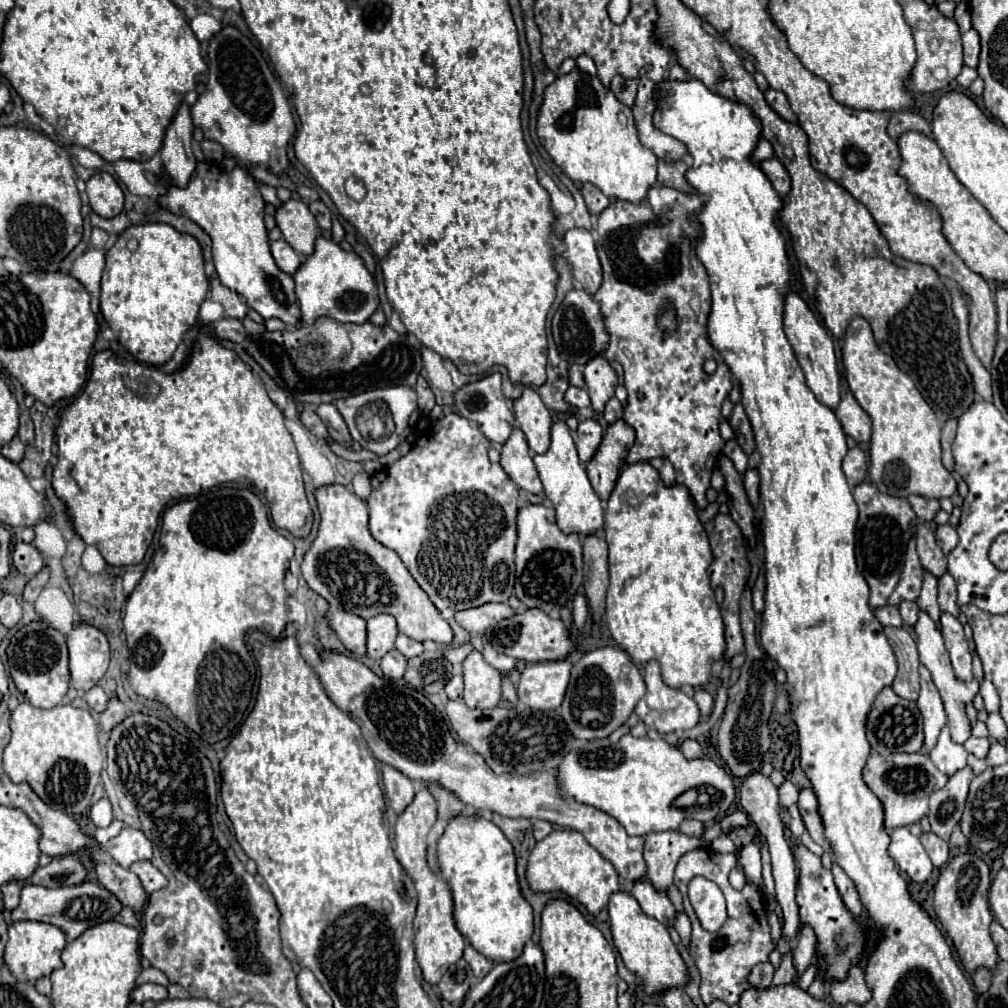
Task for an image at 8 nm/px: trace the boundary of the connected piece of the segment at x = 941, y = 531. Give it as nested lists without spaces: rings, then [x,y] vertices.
[[[950,524],[938,526],[936,542],[938,542],[938,546],[942,548],[944,554],[950,554],[956,548],[956,544],[958,544],[958,534],[956,534],[956,530]]]

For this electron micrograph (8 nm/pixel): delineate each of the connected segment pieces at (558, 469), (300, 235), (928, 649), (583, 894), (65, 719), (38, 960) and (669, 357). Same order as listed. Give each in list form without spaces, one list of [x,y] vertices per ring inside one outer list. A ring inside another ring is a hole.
[[[556,422],[552,426],[552,444],[546,454],[534,456],[536,470],[540,474],[544,494],[554,504],[556,510],[556,522],[564,534],[578,534],[578,536],[592,536],[598,534],[604,528],[604,510],[602,502],[596,496],[596,492],[590,486],[590,480],[586,476],[584,464],[580,464],[574,440],[568,432],[568,426],[564,422]]]
[[[288,200],[276,212],[276,224],[280,226],[284,240],[302,256],[314,252],[314,242],[318,238],[318,222],[308,206],[300,200]]]
[[[920,612],[920,618],[914,626],[914,632],[918,636],[918,652],[920,652],[920,662],[930,670],[932,674],[932,680],[944,700],[944,708],[946,708],[946,714],[948,714],[948,728],[950,728],[950,736],[954,742],[958,744],[964,744],[964,742],[971,736],[972,724],[966,716],[966,704],[970,704],[974,700],[974,696],[978,694],[978,680],[972,680],[970,684],[962,682],[956,678],[954,670],[952,670],[952,662],[950,662],[950,656],[944,648],[944,640],[942,640],[942,634],[936,630],[936,624],[932,622],[932,618],[926,614],[926,612]]]
[[[554,830],[550,836],[540,840],[530,852],[526,878],[534,892],[564,892],[594,916],[608,904],[610,894],[620,890],[614,866],[576,830]]]
[[[22,702],[10,718],[12,740],[4,748],[4,770],[14,784],[28,782],[30,788],[54,810],[70,816],[82,814],[90,806],[90,798],[102,774],[102,750],[98,744],[98,728],[88,710],[60,704],[44,710]]]
[[[14,922],[8,928],[10,940],[6,944],[4,952],[4,964],[10,968],[10,972],[22,980],[22,982],[36,982],[42,976],[50,976],[52,970],[62,966],[60,954],[64,946],[68,944],[66,934],[54,926],[54,924],[44,924],[44,922]]]
[[[654,186],[642,204],[626,204],[622,200],[610,204],[598,216],[598,228],[594,230],[598,256],[604,268],[604,282],[594,294],[594,300],[602,308],[604,324],[610,334],[610,344],[604,356],[618,360],[624,368],[624,388],[628,392],[624,422],[636,432],[636,440],[626,456],[626,464],[650,462],[652,458],[666,456],[676,470],[676,482],[690,490],[698,508],[704,508],[710,474],[716,468],[716,456],[720,456],[724,448],[724,440],[720,436],[720,408],[734,384],[720,352],[706,338],[710,282],[702,262],[696,258],[698,224],[694,224],[694,212],[698,212],[698,208],[702,208],[698,194],[684,194],[666,186]],[[694,294],[700,294],[702,298],[702,312],[698,316],[688,306]],[[668,310],[676,312],[678,326],[666,336],[666,332],[658,326],[658,318]],[[704,360],[716,360],[718,368],[712,376],[704,374]],[[638,392],[644,394],[644,400],[638,400]]]

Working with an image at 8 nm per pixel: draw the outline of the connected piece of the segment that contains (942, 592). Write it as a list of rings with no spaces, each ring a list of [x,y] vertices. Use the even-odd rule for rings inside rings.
[[[944,574],[938,580],[938,602],[942,612],[952,614],[954,618],[960,616],[960,608],[956,604],[956,580],[950,574]]]

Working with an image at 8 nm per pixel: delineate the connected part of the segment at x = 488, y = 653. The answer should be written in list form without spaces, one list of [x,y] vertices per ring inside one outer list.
[[[484,638],[484,660],[486,660],[488,664],[492,664],[496,670],[500,670],[502,674],[508,674],[508,672],[512,672],[512,670],[518,668],[518,660],[510,658],[510,656],[506,656],[506,654],[496,652],[496,650],[486,642],[486,638]]]

